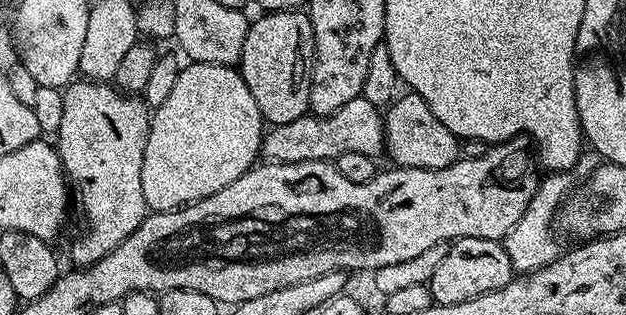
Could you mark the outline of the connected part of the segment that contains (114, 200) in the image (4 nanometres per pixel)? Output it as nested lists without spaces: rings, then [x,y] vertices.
[[[74,80],[64,91],[63,120],[59,123],[55,135],[55,149],[65,169],[65,177],[75,195],[75,202],[81,205],[85,218],[89,221],[89,234],[81,238],[81,246],[69,250],[72,265],[77,268],[88,268],[107,256],[147,217],[147,207],[143,196],[143,156],[147,148],[150,107],[137,96],[126,96],[122,91],[104,82]]]

